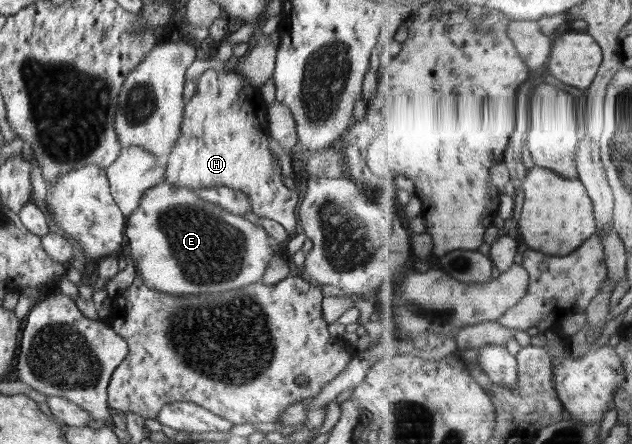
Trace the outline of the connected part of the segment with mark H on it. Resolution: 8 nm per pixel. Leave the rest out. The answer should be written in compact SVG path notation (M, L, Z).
M209 68L197 79L196 92L185 104L180 126L181 136L176 140L172 151L166 157L165 181L178 187L193 190L224 186L244 192L249 197L251 211L260 218L279 221L290 237L297 235L298 219L296 205L298 192L290 190L284 184L278 157L270 150L269 121L265 117L266 109L258 88L234 71L221 71Z

